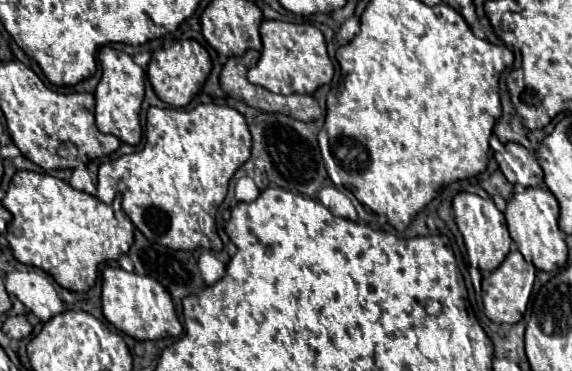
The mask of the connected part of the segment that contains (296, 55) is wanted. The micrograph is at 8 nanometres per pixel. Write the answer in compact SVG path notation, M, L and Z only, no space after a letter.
M263 21L261 23L263 51L255 67L249 69L249 81L265 87L271 93L293 95L293 93L315 93L321 85L333 79L333 63L327 55L323 33L309 23L285 23L285 21Z

